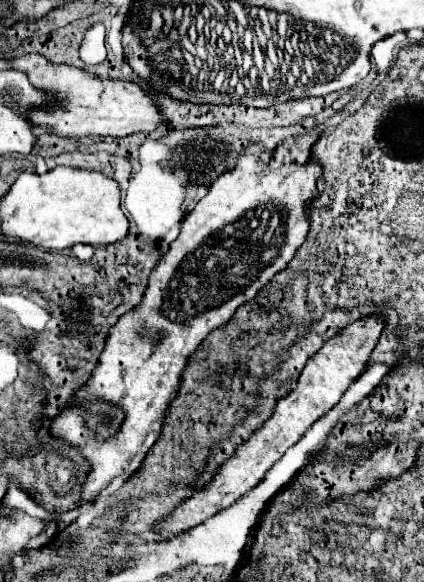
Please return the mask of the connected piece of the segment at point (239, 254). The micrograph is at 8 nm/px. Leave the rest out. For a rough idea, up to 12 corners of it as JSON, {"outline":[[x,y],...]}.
{"outline":[[248,144],[184,218],[52,434],[92,462],[80,504],[126,472],[188,356],[310,228],[316,160]]}

